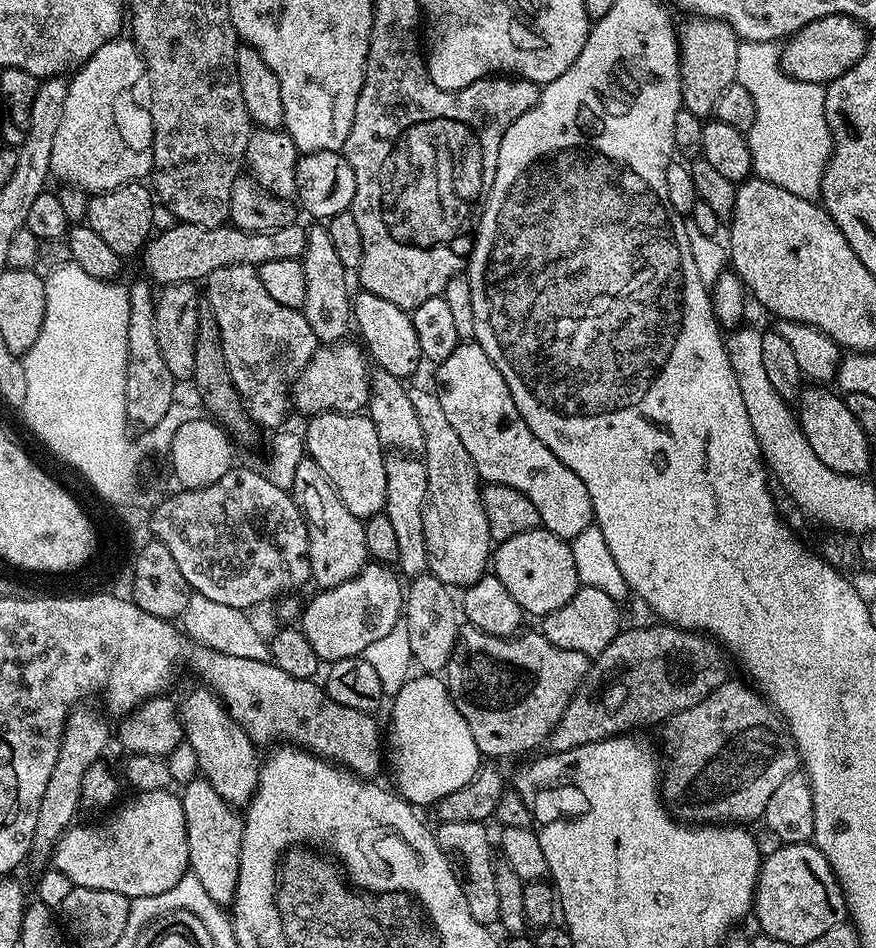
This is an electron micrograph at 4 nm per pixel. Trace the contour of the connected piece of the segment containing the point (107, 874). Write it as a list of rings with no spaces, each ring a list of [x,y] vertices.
[[[140,792],[134,795],[136,797],[129,804],[121,803],[111,813],[113,816],[109,820],[104,820],[101,824],[77,823],[69,828],[56,843],[54,868],[68,876],[72,885],[77,888],[114,890],[114,894],[129,898],[153,896],[170,890],[189,871],[186,814],[182,814],[180,796],[173,792]]]

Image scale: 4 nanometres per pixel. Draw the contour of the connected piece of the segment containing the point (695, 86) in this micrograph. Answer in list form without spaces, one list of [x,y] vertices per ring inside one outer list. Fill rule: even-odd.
[[[688,18],[678,28],[680,42],[680,98],[683,111],[701,118],[715,113],[716,103],[728,87],[736,83],[738,46],[741,41],[724,20]]]

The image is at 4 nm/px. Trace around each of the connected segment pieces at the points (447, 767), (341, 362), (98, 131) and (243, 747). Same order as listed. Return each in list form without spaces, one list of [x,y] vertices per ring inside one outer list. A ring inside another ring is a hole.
[[[416,674],[408,678],[391,697],[392,702],[392,768],[396,771],[395,791],[409,804],[435,805],[446,794],[472,783],[482,764],[480,751],[476,748],[474,734],[466,726],[466,718],[458,714],[458,706],[448,693],[447,683],[436,674]]]
[[[348,343],[317,347],[310,362],[300,372],[300,377],[292,384],[290,404],[295,411],[297,408],[298,411],[305,412],[305,417],[311,418],[323,412],[360,414],[367,409],[370,364],[365,349],[359,343]]]
[[[128,38],[111,40],[89,60],[83,61],[76,74],[68,80],[66,106],[62,106],[62,120],[58,122],[58,132],[54,134],[54,146],[50,150],[51,175],[87,194],[109,192],[123,184],[143,181],[152,171],[152,117],[147,107],[136,105],[136,96],[132,93],[132,87],[146,76],[140,49]]]
[[[199,686],[183,701],[178,704],[180,714],[180,723],[184,726],[184,740],[188,741],[190,746],[194,748],[194,754],[197,755],[197,766],[202,773],[203,779],[210,782],[210,786],[214,786],[214,790],[218,790],[218,794],[222,794],[222,798],[230,805],[244,806],[252,799],[252,795],[256,793],[258,787],[258,778],[260,777],[261,757],[256,757],[258,752],[257,745],[242,730],[242,726],[238,726],[238,722],[234,722],[234,718],[224,708],[224,703],[220,701],[220,697],[207,686]]]

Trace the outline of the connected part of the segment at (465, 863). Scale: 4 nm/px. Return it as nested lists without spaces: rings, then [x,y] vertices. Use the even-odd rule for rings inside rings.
[[[440,822],[435,825],[434,835],[438,846],[448,857],[452,871],[462,886],[466,907],[474,914],[474,922],[492,926],[499,921],[498,889],[494,883],[497,857],[494,855],[494,840],[488,837],[485,825],[481,822]],[[492,852],[493,856],[492,857]]]

